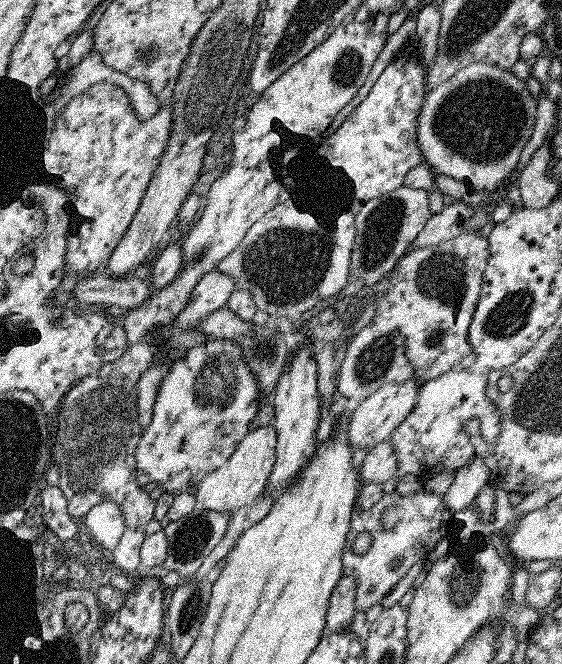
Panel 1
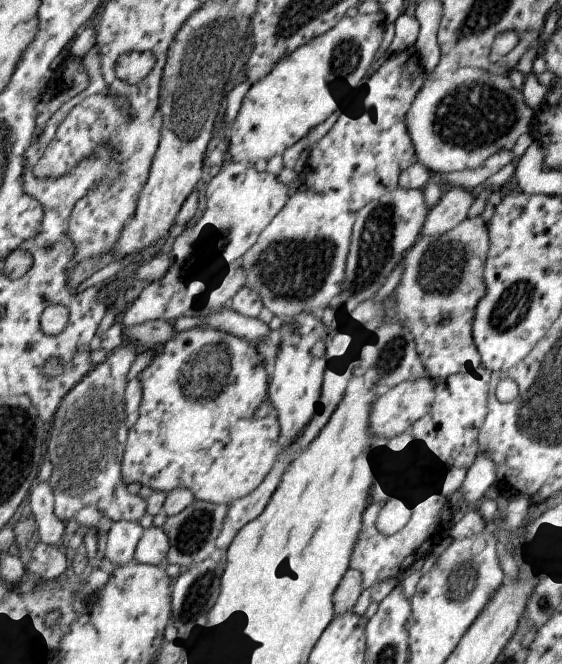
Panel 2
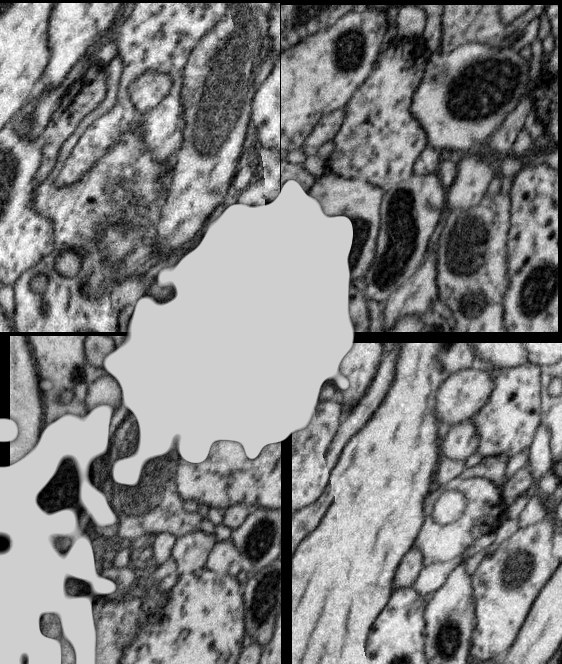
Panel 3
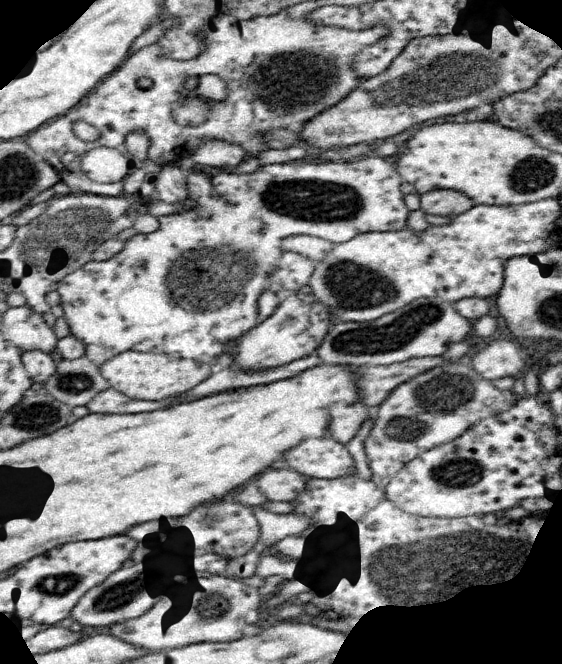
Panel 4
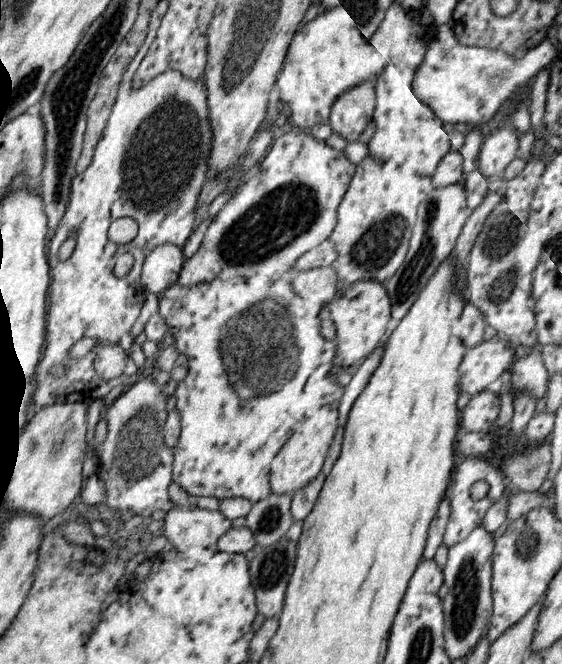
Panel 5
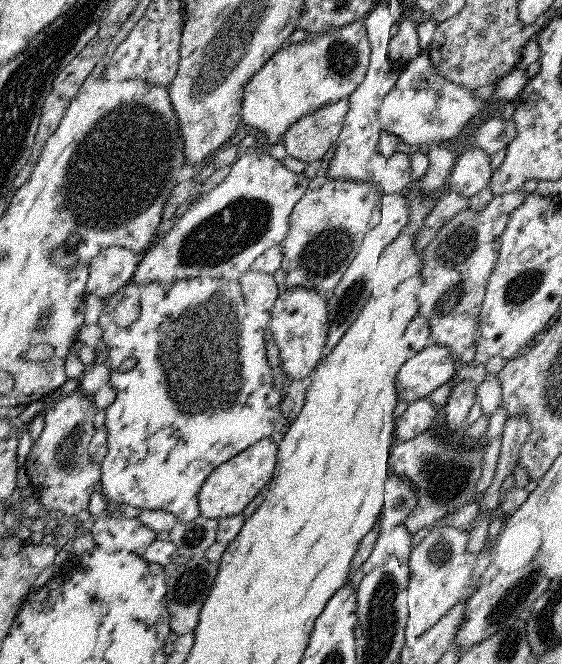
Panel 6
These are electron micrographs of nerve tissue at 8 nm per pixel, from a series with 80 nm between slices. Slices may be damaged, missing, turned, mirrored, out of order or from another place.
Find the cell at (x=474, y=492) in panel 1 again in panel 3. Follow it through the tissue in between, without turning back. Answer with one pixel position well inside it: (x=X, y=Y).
(x=540, y=460)

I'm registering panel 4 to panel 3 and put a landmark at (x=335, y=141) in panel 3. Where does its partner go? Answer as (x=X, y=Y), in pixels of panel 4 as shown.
(x=441, y=222)

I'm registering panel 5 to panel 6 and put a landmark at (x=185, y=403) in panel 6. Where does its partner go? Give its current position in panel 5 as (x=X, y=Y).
(x=248, y=389)

